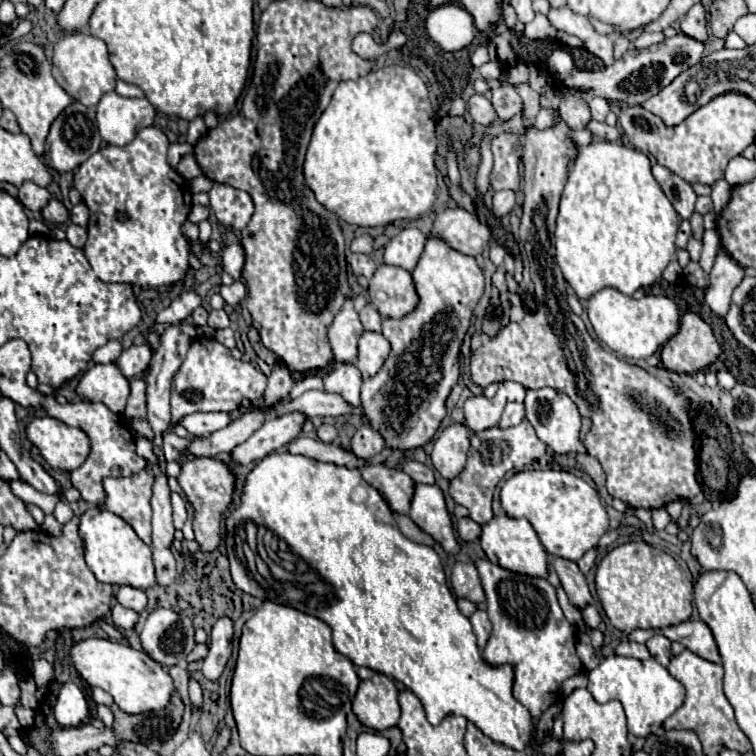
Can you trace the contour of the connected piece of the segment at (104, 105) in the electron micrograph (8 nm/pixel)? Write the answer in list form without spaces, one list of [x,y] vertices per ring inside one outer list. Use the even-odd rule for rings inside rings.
[[[108,92],[98,102],[98,130],[108,144],[124,146],[138,130],[152,126],[156,110],[146,98],[124,98]]]

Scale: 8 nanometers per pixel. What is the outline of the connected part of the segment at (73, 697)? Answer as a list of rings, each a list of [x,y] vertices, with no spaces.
[[[72,682],[62,684],[56,706],[54,706],[54,714],[58,724],[64,728],[80,726],[82,722],[86,722],[90,712],[88,712],[88,702],[84,692]]]

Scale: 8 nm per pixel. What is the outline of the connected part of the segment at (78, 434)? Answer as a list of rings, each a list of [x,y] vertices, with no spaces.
[[[50,416],[34,418],[26,428],[26,436],[40,448],[40,454],[52,468],[66,472],[82,466],[90,454],[90,438],[84,430]]]

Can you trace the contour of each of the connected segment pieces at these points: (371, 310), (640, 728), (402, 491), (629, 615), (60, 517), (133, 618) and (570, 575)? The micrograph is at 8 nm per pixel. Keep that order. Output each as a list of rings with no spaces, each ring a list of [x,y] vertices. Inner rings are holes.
[[[366,304],[366,306],[360,310],[360,322],[362,322],[364,330],[370,330],[370,332],[380,332],[382,318],[380,318],[378,310],[376,310],[372,304]]]
[[[616,654],[608,656],[594,670],[588,672],[588,690],[600,704],[608,700],[622,702],[628,718],[628,732],[634,736],[652,734],[684,702],[684,686],[654,658],[636,660]]]
[[[374,464],[362,470],[362,478],[380,494],[384,494],[392,512],[408,514],[414,494],[414,482],[408,474],[396,468],[386,468],[384,464]]]
[[[628,542],[610,550],[596,570],[596,592],[610,624],[626,634],[636,628],[676,626],[692,616],[692,582],[670,554],[646,542]]]
[[[60,500],[58,504],[56,504],[56,510],[54,510],[54,516],[56,516],[56,520],[60,522],[60,524],[66,524],[74,514],[72,514],[72,510],[70,510],[70,506],[68,506],[68,502],[64,502],[64,500]]]
[[[116,604],[116,606],[112,608],[112,622],[114,622],[116,628],[130,630],[130,628],[134,628],[134,624],[138,622],[138,614],[136,614],[134,610],[128,610],[128,608]]]
[[[552,558],[552,566],[570,598],[570,604],[574,604],[576,608],[584,608],[592,600],[592,596],[590,596],[586,578],[578,570],[576,562],[564,560],[564,558]]]

